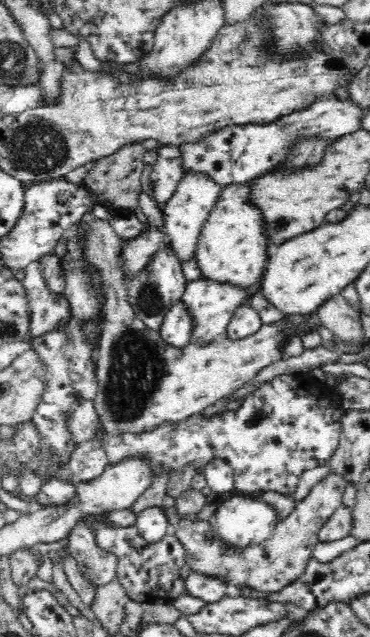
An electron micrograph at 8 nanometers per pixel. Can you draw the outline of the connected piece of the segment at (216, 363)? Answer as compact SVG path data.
M91 209L86 211L78 225L85 231L85 258L99 277L101 297L103 297L103 333L96 353L98 388L93 403L99 422L104 424L104 430L110 436L126 430L130 432L151 430L166 420L175 422L204 411L220 399L244 387L248 381L252 381L256 375L259 375L264 367L286 361L288 356L285 355L285 346L289 338L301 336L317 324L318 317L315 312L289 315L271 325L262 325L257 333L242 340L234 341L223 337L212 343L191 342L186 347L175 347L162 338L159 328L150 328L142 318L138 318L130 304L128 279L126 279L124 254L122 254L124 239L116 233L114 226L108 222L108 219L96 217Z

